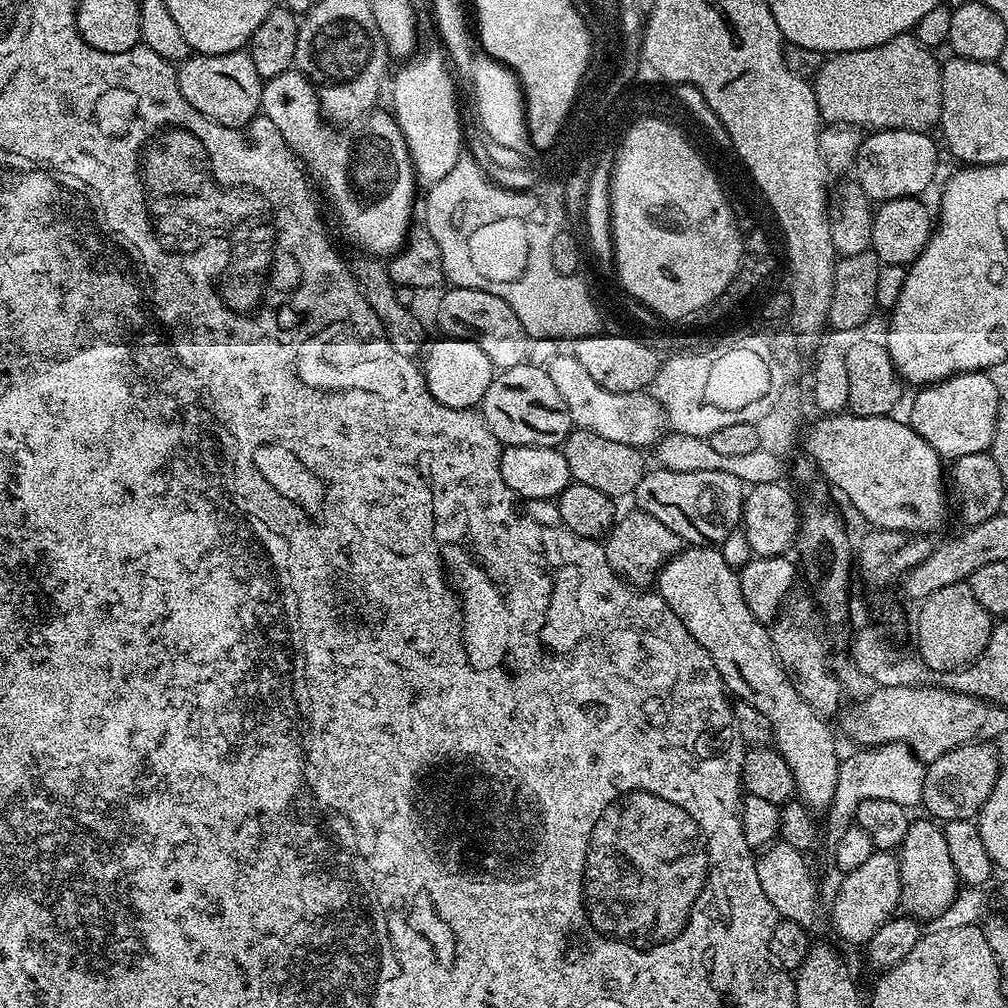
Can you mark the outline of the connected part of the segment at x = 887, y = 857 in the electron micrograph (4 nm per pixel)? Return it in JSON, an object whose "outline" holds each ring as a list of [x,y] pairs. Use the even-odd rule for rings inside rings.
{"outline":[[[877,851],[865,865],[845,873],[841,879],[832,908],[834,926],[848,943],[865,945],[886,921],[893,919],[901,905],[899,859],[889,851]]]}

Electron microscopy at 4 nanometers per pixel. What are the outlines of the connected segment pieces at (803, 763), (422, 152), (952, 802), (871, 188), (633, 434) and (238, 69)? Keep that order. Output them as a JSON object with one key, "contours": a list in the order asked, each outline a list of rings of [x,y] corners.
{"contours":[[[[688,546],[665,561],[654,584],[670,610],[678,614],[682,626],[694,634],[694,642],[714,658],[725,689],[737,701],[754,706],[770,722],[772,744],[786,766],[790,766],[790,774],[794,774],[799,799],[807,808],[829,809],[842,759],[841,753],[836,753],[832,724],[816,713],[791,685],[774,650],[769,625],[756,618],[743,600],[737,569],[726,564],[719,547]]],[[[428,50],[421,51],[404,64],[391,77],[392,105],[390,111],[396,117],[402,130],[408,150],[413,157],[448,156],[459,157],[462,152],[462,134],[456,127],[455,108],[452,107],[451,83],[448,76],[453,72],[444,72],[444,68],[431,57]]],[[[975,740],[954,750],[946,750],[942,758],[934,758],[934,762],[926,765],[922,782],[922,808],[928,811],[925,813],[931,819],[947,822],[979,817],[986,798],[990,798],[990,790],[994,790],[994,782],[998,782],[1002,767],[996,746],[987,740]]],[[[885,128],[865,135],[862,146],[856,155],[854,165],[855,183],[862,186],[862,190],[874,202],[906,198],[907,196],[919,197],[932,184],[936,176],[936,144],[931,140],[928,132],[915,132],[914,130],[894,130]]],[[[570,354],[556,356],[546,370],[558,390],[562,394],[562,402],[566,402],[566,410],[570,410],[572,423],[576,428],[584,428],[594,434],[602,434],[602,438],[610,438],[610,442],[626,442],[626,446],[634,446],[648,450],[657,443],[666,432],[664,411],[655,395],[647,391],[615,392],[606,390],[586,374],[585,368],[578,363],[578,358]]],[[[247,51],[213,56],[189,55],[187,60],[179,61],[176,81],[182,90],[182,98],[186,98],[194,110],[227,128],[243,129],[260,112],[264,80],[258,70],[254,70],[254,62]]]]}

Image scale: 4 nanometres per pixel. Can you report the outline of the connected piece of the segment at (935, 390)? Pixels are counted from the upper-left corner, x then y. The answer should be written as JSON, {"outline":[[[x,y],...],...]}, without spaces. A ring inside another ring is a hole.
{"outline":[[[984,370],[963,372],[917,391],[920,393],[912,400],[912,413],[906,416],[907,423],[941,458],[953,461],[966,454],[978,454],[991,449],[1001,389],[988,376],[991,375]]]}

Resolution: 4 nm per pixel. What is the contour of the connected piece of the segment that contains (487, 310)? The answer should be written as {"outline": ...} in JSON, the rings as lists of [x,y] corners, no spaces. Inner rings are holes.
{"outline":[[[473,288],[447,289],[449,292],[440,300],[436,308],[436,320],[440,323],[440,332],[445,336],[455,336],[458,340],[473,340],[490,358],[493,369],[503,370],[525,363],[529,359],[528,344],[530,337],[518,322],[518,314],[498,298],[498,294],[490,294],[486,290]]]}

